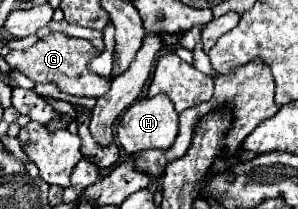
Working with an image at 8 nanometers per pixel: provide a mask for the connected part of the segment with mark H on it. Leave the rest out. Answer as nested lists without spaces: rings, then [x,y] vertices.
[[[155,96],[155,98],[139,98],[119,120],[117,126],[117,136],[121,146],[125,148],[127,154],[139,152],[139,150],[167,150],[177,136],[177,118],[179,114],[173,108],[173,102],[167,96]]]

